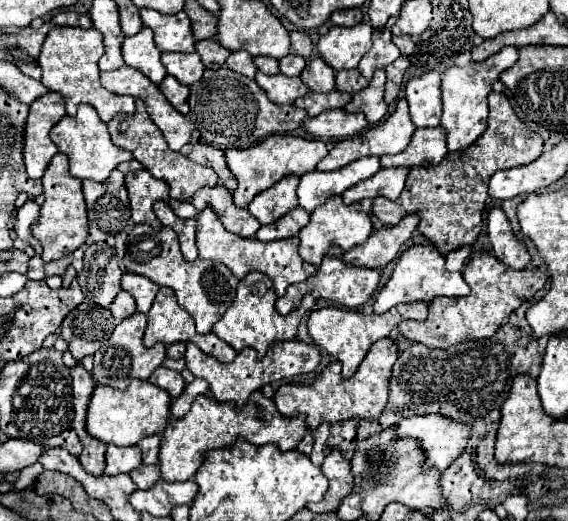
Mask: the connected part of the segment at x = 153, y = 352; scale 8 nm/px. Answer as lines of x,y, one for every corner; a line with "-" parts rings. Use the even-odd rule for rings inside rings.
134,312
128,318
124,318
112,332
110,340
94,354
94,370
92,376
96,378
98,384
106,384
118,390
124,390
130,380
146,380
164,360
166,356
166,346
164,344
154,344
152,348
146,348
142,344
142,334
146,330
146,314

